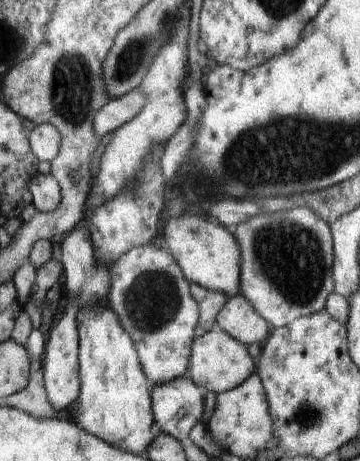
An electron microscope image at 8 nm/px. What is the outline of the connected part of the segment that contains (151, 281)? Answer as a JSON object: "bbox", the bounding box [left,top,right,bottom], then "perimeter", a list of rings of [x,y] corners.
{"bbox":[107,245,199,388],"perimeter":[[[150,245],[131,248],[113,262],[110,279],[107,302],[133,341],[148,386],[153,388],[159,383],[188,376],[199,306],[190,293],[190,282],[173,255],[165,248]]]}

